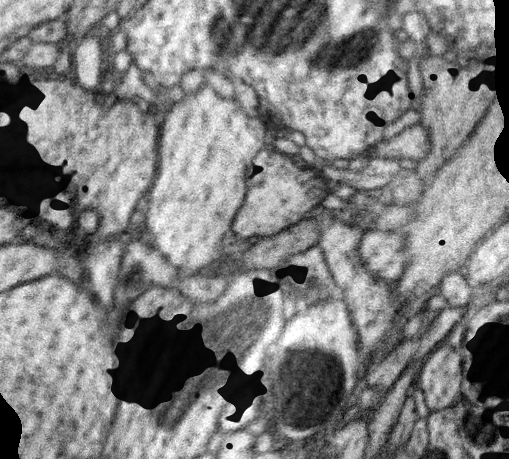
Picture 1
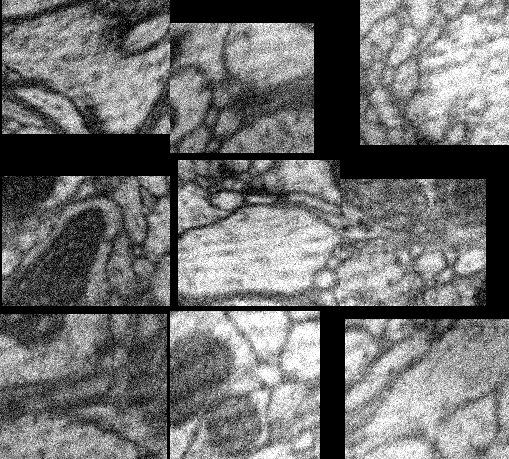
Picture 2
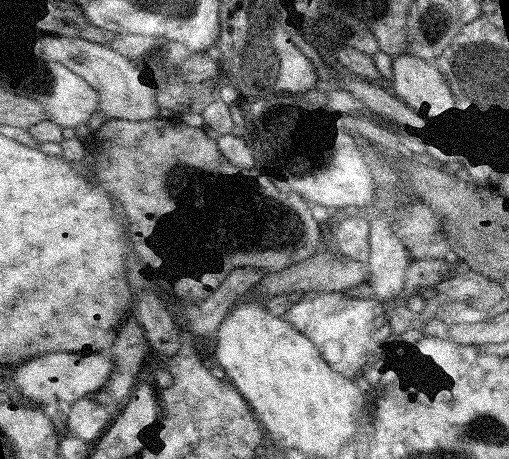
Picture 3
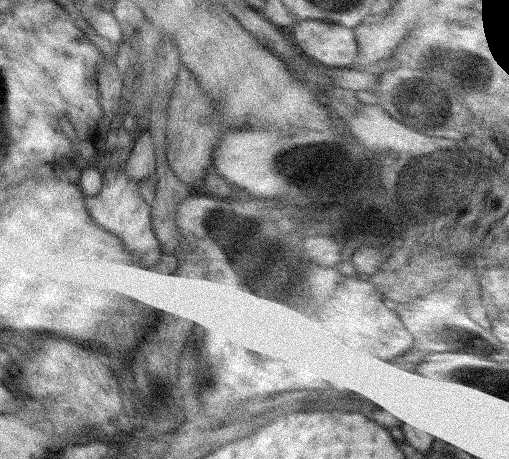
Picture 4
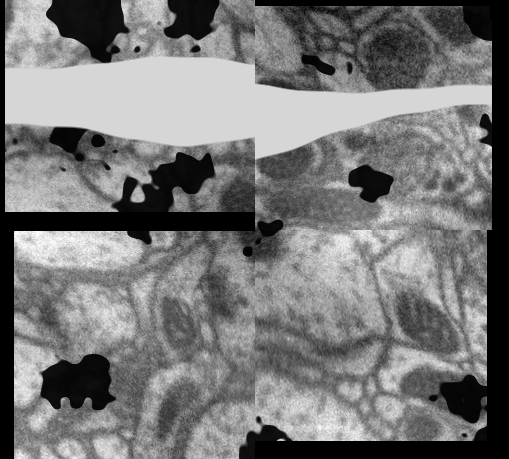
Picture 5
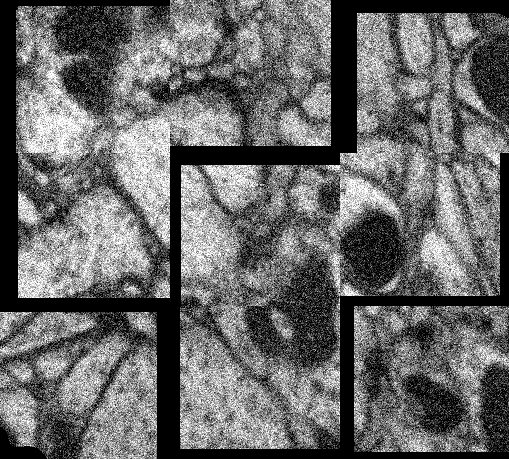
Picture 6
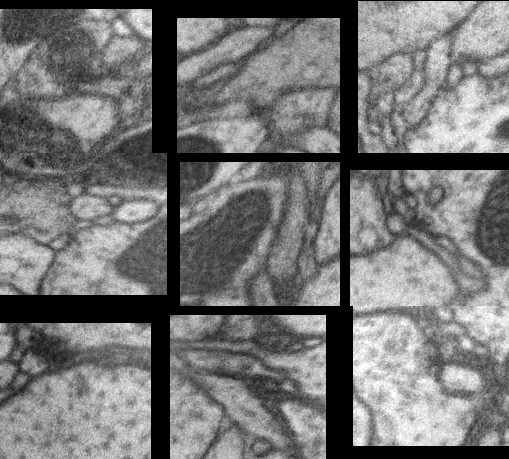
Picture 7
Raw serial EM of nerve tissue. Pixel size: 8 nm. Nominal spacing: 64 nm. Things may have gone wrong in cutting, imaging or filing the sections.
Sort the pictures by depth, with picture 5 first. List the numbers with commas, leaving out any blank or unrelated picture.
5, 4, 2, 7, 3, 1, 6

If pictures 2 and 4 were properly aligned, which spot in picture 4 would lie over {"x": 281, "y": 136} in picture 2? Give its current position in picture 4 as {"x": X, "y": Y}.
{"x": 338, "y": 431}

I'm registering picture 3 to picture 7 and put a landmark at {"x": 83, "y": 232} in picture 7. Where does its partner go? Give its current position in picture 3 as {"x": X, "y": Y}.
{"x": 193, "y": 127}

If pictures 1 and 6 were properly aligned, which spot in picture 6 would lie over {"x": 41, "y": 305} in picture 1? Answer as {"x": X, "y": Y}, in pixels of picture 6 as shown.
{"x": 133, "y": 389}

